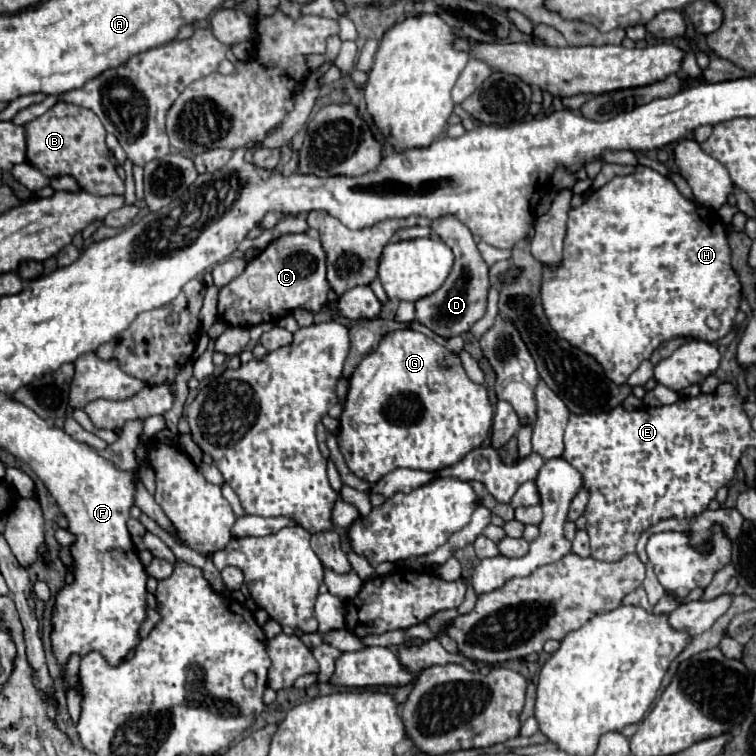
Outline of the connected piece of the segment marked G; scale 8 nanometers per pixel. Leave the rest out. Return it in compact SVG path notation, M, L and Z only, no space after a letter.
M402 329L388 333L378 349L368 353L356 367L340 417L338 445L352 473L376 483L400 467L440 471L458 463L466 453L484 443L492 427L492 417L494 411L486 389L468 379L458 355L424 333Z

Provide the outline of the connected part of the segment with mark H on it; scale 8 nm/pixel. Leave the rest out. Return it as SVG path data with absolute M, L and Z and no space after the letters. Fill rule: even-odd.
M636 167L636 173L632 175L624 175L624 177L614 177L610 183L606 183L602 189L594 191L578 209L570 211L568 217L568 233L566 233L566 243L564 243L564 259L562 265L556 271L550 271L548 267L544 267L544 279L542 279L542 305L546 311L546 317L550 321L550 325L554 327L554 331L566 339L568 343L574 343L574 347L586 351L588 355L594 355L594 359L598 359L598 363L602 363L606 377L612 379L614 383L622 385L628 381L630 373L638 369L638 365L648 359L654 349L674 337L694 337L694 339L702 339L708 343L714 343L722 337L728 335L728 331L732 329L732 321L734 315L738 313L738 305L740 305L740 281L736 271L730 265L730 247L728 247L728 239L726 239L726 231L724 225L718 221L716 211L704 209L702 205L688 201L680 195L680 191L676 189L676 185L656 173L650 167ZM714 315L720 321L718 329L710 329L706 325L706 319Z

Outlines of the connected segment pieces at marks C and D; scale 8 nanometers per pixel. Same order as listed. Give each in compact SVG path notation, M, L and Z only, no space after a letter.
M290 233L268 243L264 251L248 261L244 273L238 279L220 289L218 315L228 325L252 327L258 323L282 319L294 309L318 313L326 303L328 291L326 253L322 251L320 241L310 239L306 233Z
M442 217L432 221L432 231L438 233L438 237L452 247L456 261L454 267L446 279L446 283L434 293L428 295L426 299L418 299L416 305L416 321L424 327L428 327L432 333L450 339L456 335L466 333L484 313L486 313L486 299L490 291L490 279L488 279L488 265L482 259L472 233L468 231L466 225L462 225L454 217Z

